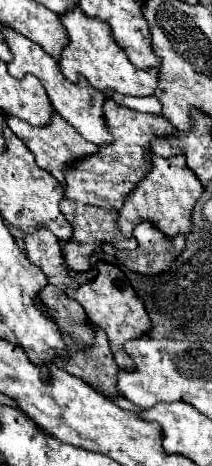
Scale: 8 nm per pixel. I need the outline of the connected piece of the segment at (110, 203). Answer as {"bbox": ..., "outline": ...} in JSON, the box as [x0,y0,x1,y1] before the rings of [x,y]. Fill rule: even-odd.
{"bbox":[64,99,176,211],"outline":[[[106,99],[104,117],[106,117],[110,133],[114,135],[114,143],[100,147],[96,155],[86,157],[82,161],[76,161],[68,169],[64,195],[68,199],[74,199],[74,201],[80,201],[86,205],[96,205],[102,209],[120,211],[124,197],[128,197],[128,193],[132,189],[136,189],[136,185],[140,183],[140,177],[144,177],[144,173],[148,173],[148,169],[152,169],[152,165],[150,165],[150,157],[152,157],[150,141],[152,141],[152,137],[172,135],[176,129],[164,115],[132,111],[128,107],[114,103],[114,99]],[[134,159],[140,161],[136,167],[138,171],[134,169]],[[142,161],[144,161],[144,167],[142,167]]]}

